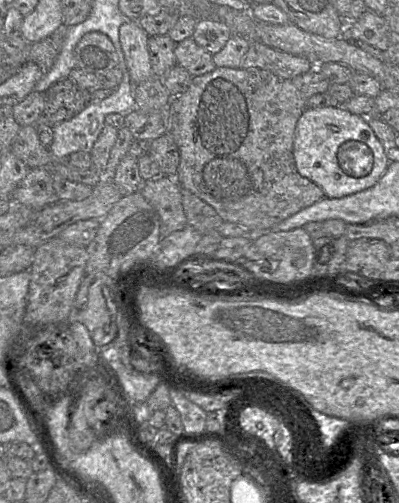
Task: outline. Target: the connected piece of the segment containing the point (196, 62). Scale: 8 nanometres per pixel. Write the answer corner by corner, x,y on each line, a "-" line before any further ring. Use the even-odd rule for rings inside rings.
192,38
176,43
174,53
177,65
184,68
192,77
201,76
216,68
213,55

